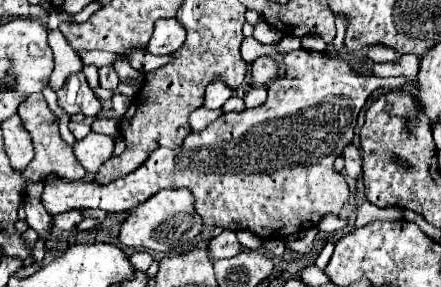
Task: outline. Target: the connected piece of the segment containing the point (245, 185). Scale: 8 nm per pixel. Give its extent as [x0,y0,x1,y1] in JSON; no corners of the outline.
[42,50,408,240]

